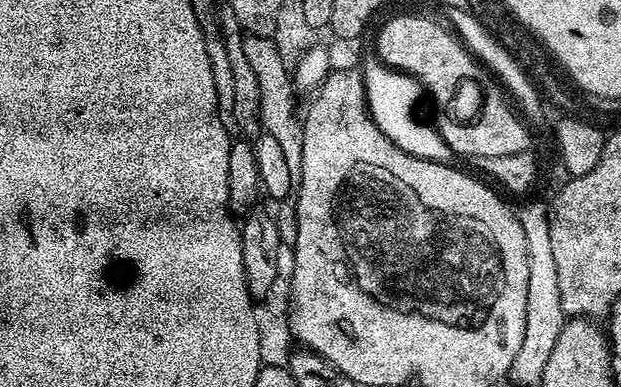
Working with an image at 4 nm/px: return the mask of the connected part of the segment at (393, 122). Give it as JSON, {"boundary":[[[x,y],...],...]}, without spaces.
{"boundary":[[[372,57],[361,64],[363,84],[367,90],[367,107],[371,118],[381,131],[403,151],[419,159],[433,161],[450,166],[455,154],[450,145],[439,135],[438,130],[430,124],[423,125],[415,117],[415,107],[421,95],[421,85],[403,72],[389,68],[382,59]]]}

